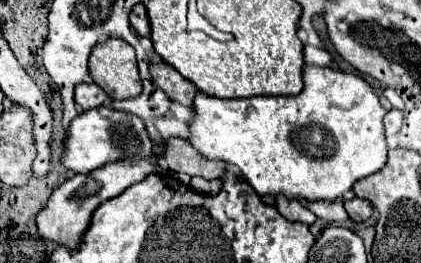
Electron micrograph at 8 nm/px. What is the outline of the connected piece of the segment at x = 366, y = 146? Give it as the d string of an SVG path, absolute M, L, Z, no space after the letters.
M304 66L302 72L302 80L304 80L304 88L298 96L274 96L274 98L266 98L266 96L254 96L254 98L214 98L202 90L196 90L194 102L192 102L192 114L194 118L188 124L188 142L206 158L210 160L222 160L226 164L232 164L240 170L240 174L246 178L246 182L254 188L256 194L266 196L286 196L288 200L330 200L336 202L338 198L342 198L348 190L352 190L354 182L358 182L360 178L366 178L370 174L376 174L378 170L384 168L386 164L386 140L384 140L384 126L382 126L382 118L386 114L386 108L382 108L382 104L378 102L378 96L374 94L374 90L370 88L370 84L366 80L362 80L356 74L346 74L340 70L332 70L332 68L322 68L322 66Z

